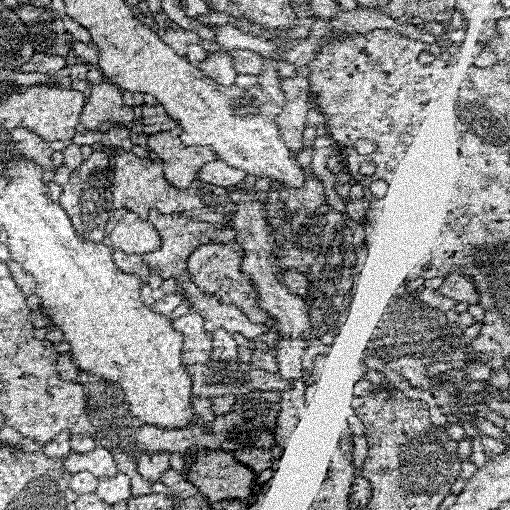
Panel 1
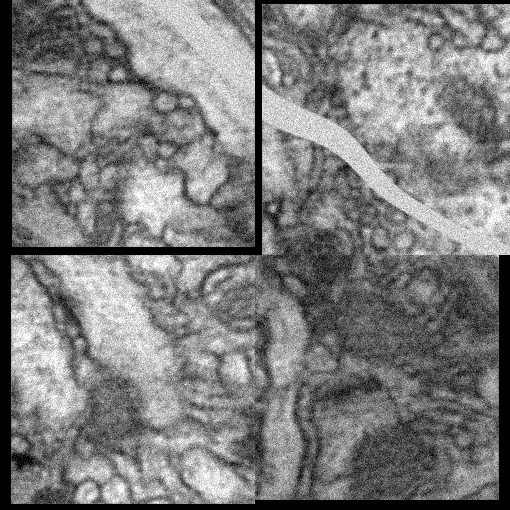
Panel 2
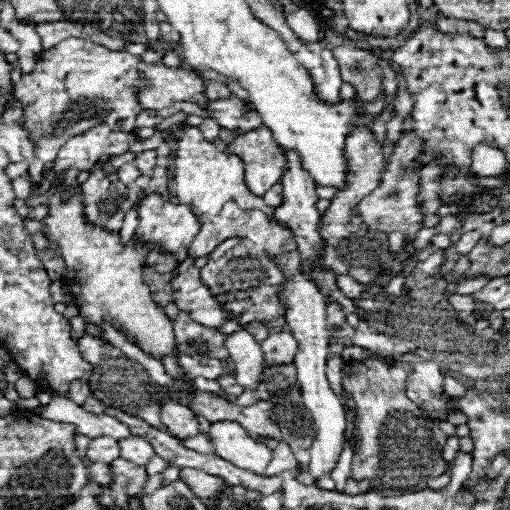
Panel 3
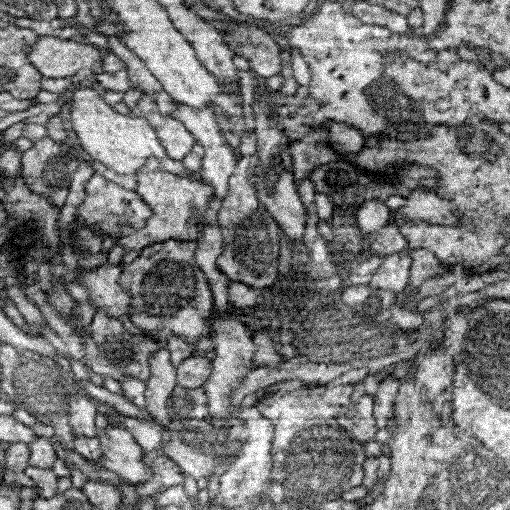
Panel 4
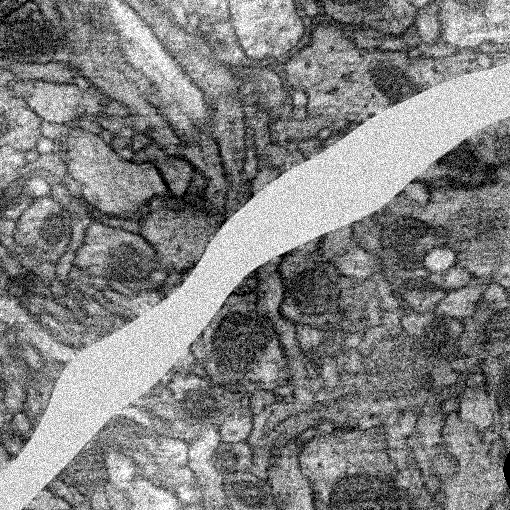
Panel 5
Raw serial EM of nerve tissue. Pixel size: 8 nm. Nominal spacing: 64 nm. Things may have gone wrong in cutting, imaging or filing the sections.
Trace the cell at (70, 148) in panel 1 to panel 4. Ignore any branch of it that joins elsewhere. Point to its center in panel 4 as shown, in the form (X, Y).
(57, 134)

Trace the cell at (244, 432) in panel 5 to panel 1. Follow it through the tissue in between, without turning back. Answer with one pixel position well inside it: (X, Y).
(265, 361)

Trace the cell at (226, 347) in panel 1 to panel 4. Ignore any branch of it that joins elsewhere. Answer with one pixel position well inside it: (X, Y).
(162, 374)

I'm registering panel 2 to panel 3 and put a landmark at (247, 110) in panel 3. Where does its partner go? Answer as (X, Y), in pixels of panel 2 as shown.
(190, 118)

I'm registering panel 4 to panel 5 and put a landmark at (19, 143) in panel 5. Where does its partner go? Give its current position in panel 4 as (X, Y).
(18, 92)

